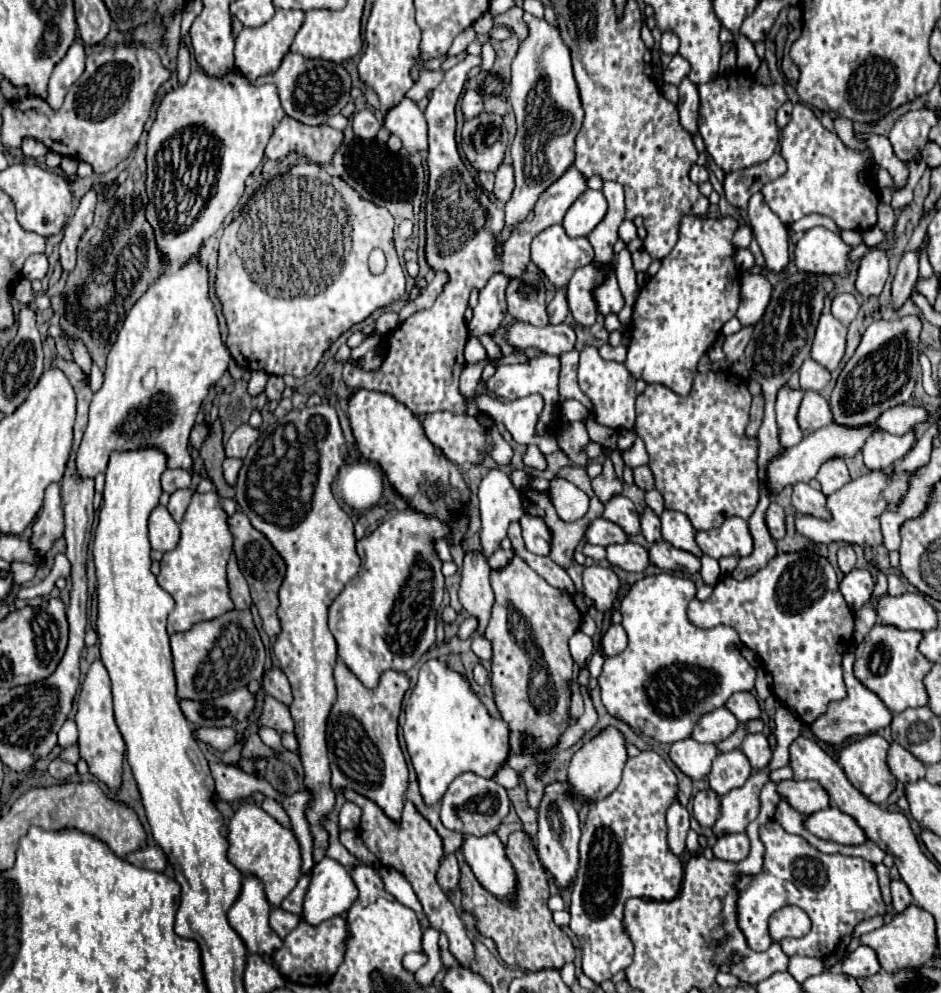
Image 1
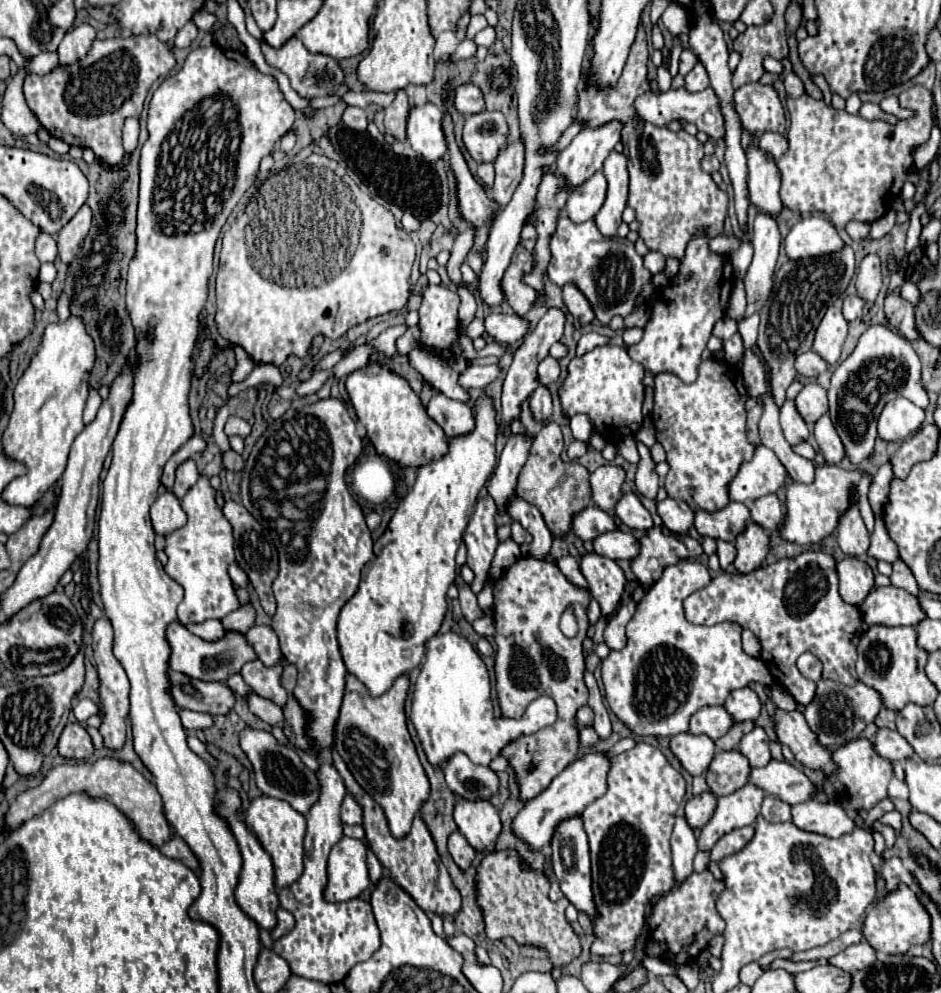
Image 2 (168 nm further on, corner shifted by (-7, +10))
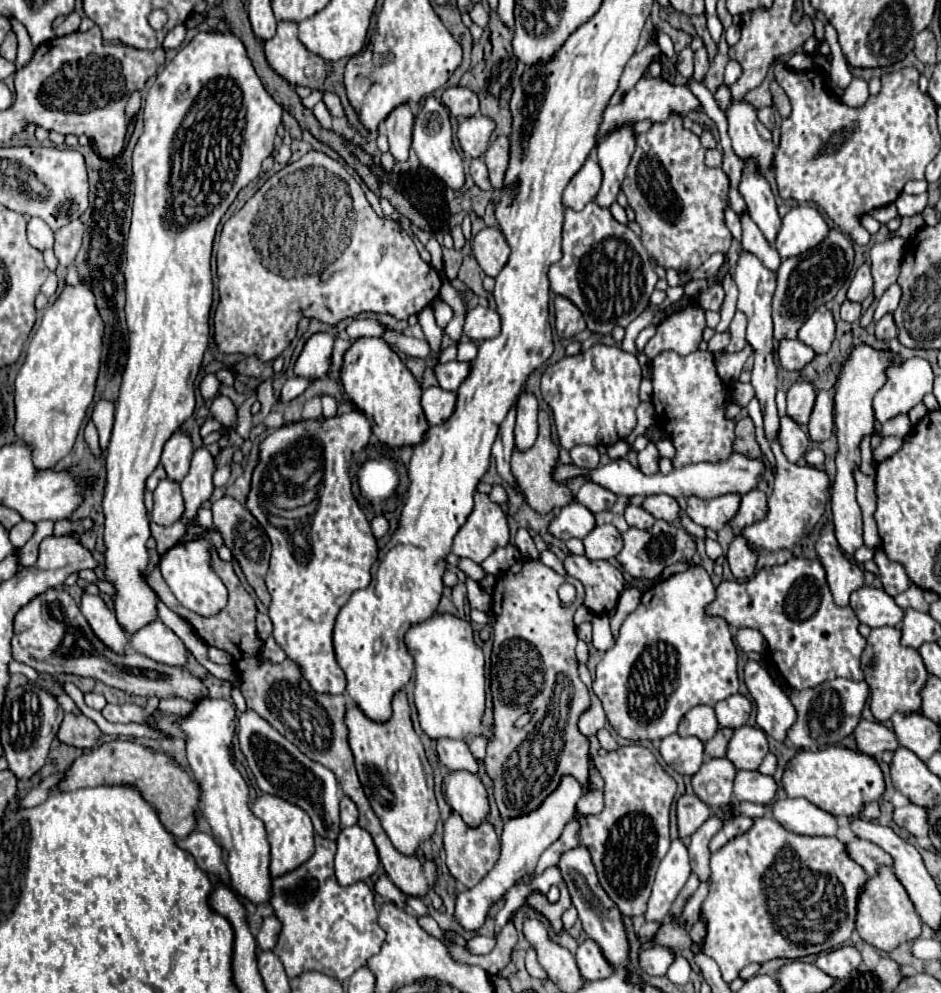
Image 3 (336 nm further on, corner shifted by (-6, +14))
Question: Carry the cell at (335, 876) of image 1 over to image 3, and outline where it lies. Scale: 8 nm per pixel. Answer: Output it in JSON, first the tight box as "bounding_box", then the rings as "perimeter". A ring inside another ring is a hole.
{"bounding_box":[335,826,379,886],"perimeter":[[[349,826],[341,830],[335,854],[335,876],[341,886],[367,880],[375,874],[379,864],[377,848],[367,830],[361,826]]]}

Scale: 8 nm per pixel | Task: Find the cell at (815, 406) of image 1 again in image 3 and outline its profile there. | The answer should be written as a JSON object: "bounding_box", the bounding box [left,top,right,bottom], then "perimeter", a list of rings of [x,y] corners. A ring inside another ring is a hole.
{"bounding_box":[787,382,815,426],"perimeter":[[[795,382],[787,390],[787,416],[793,418],[799,426],[807,424],[811,416],[811,406],[815,404],[815,388],[809,382]]]}

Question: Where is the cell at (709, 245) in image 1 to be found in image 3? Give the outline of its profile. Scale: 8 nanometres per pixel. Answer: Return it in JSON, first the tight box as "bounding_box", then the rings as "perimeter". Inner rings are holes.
{"bounding_box":[645,306,705,358],"perimeter":[[[687,306],[669,318],[665,318],[657,334],[645,346],[645,354],[655,358],[663,350],[673,350],[677,354],[691,354],[701,344],[701,334],[705,328],[705,314],[699,306]]]}

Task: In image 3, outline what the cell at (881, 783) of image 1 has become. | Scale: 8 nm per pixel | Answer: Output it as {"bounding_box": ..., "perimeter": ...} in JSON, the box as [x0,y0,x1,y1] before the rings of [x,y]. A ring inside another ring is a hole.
{"bounding_box":[781,746,885,818],"perimeter":[[[837,746],[819,752],[803,750],[793,756],[783,770],[781,786],[789,798],[807,798],[811,804],[833,814],[835,818],[861,814],[869,802],[879,800],[885,792],[883,772],[871,756]]]}

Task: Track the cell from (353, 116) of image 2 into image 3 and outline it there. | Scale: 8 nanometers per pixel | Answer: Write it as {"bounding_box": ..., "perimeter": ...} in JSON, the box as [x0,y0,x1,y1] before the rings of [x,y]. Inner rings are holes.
{"bounding_box":[323,90,345,118],"perimeter":[[[325,90],[325,92],[323,92],[323,102],[325,102],[325,106],[327,106],[327,110],[329,110],[331,116],[339,116],[339,118],[345,116],[343,106],[341,106],[341,102],[339,102],[339,98],[337,98],[335,92]]]}

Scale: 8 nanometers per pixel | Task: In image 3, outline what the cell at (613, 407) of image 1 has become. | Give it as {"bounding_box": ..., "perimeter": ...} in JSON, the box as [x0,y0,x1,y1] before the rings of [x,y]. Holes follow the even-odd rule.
{"bounding_box":[541,344,641,450],"perimeter":[[[595,344],[593,348],[589,348],[581,354],[565,356],[557,364],[549,366],[541,378],[541,396],[553,410],[561,448],[571,450],[577,444],[613,446],[619,440],[627,438],[637,424],[635,408],[639,406],[639,382],[641,382],[641,366],[637,362],[637,356],[625,352],[617,346]]]}

